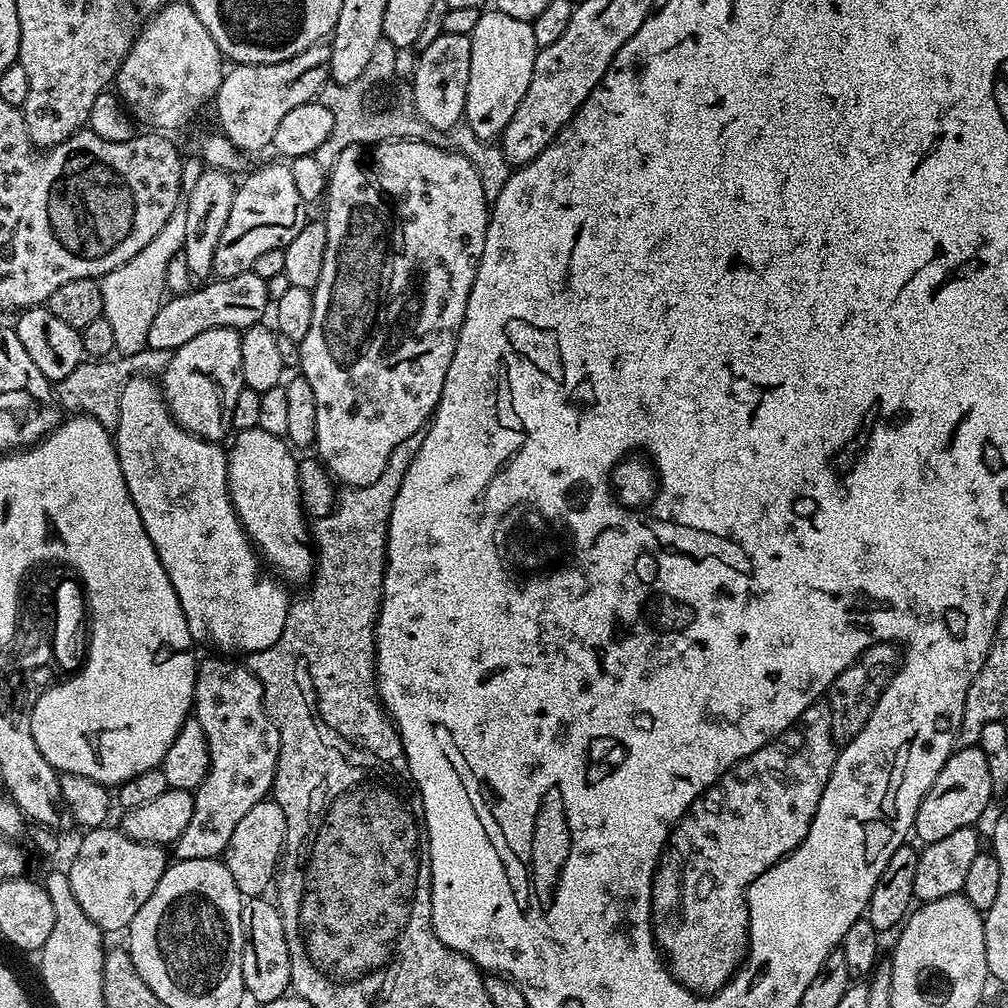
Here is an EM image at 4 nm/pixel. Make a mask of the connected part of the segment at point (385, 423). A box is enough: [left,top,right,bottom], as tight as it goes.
[298,140,490,489]

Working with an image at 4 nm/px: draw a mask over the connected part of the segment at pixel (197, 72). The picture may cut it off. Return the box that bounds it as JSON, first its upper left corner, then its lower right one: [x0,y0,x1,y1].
[114,3,226,130]

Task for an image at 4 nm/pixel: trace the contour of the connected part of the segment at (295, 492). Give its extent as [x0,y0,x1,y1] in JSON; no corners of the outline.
[227,427,314,581]

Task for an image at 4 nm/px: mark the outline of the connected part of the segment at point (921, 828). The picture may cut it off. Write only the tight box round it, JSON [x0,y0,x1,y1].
[914,746,994,845]

